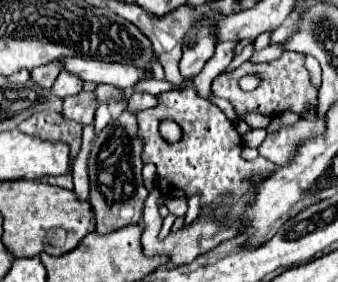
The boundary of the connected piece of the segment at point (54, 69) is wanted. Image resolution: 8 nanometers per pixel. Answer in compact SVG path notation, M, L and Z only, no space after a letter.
M55 60L55 62L49 62L49 64L41 66L41 68L35 68L35 70L31 72L31 78L33 78L39 86L51 88L51 86L53 86L53 82L55 82L55 78L59 76L59 72L61 72L61 70L63 70L63 68L61 68L61 64L57 64L57 60Z

